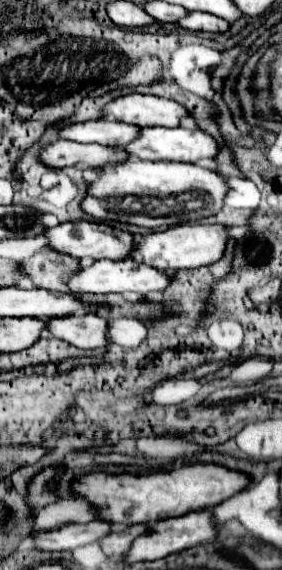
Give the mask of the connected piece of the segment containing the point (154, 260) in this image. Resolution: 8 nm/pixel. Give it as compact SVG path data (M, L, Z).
M182 223L170 227L166 231L154 231L150 235L138 237L138 249L134 249L132 259L138 263L152 265L164 271L178 271L178 269L196 269L202 265L212 265L222 259L228 241L228 227L214 223L214 225L200 225L200 223Z

